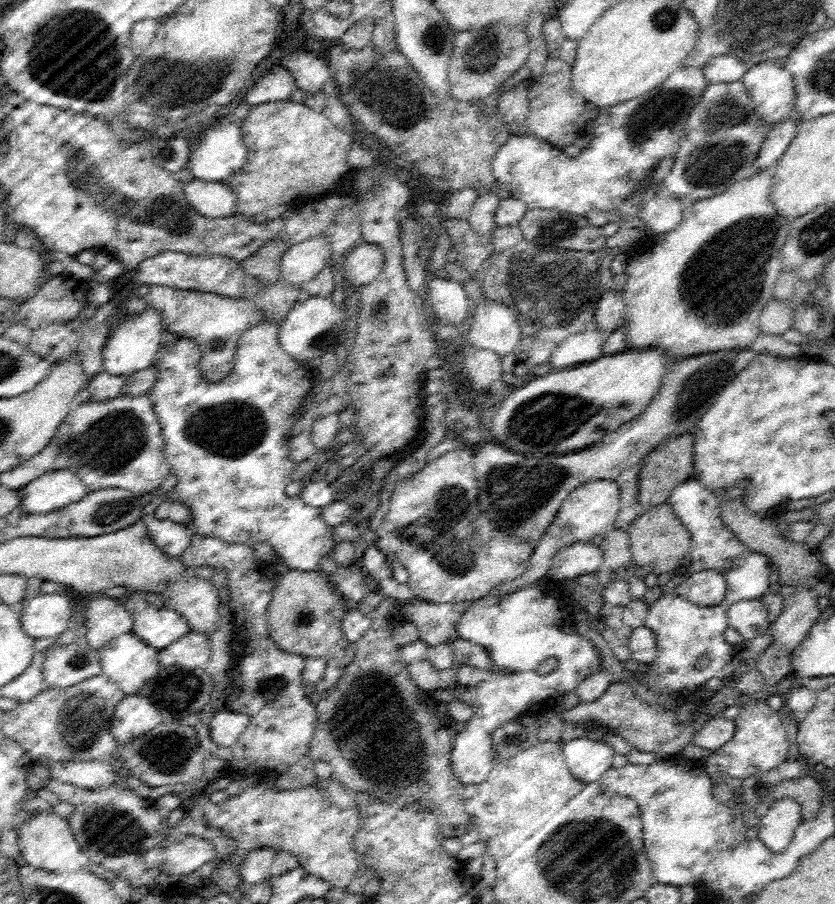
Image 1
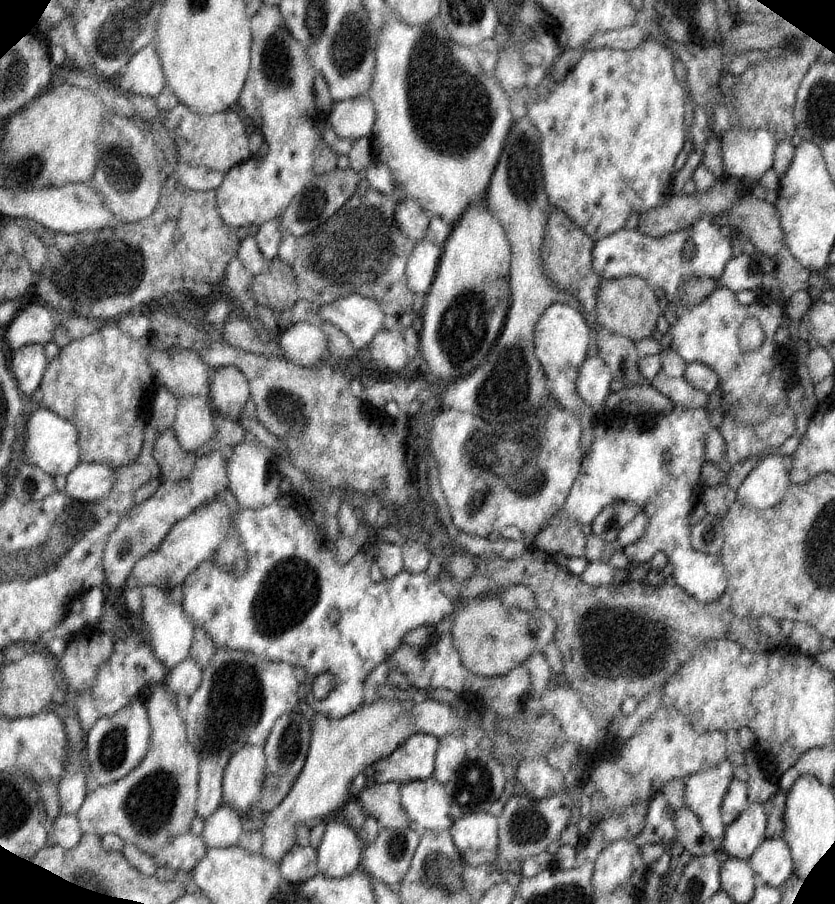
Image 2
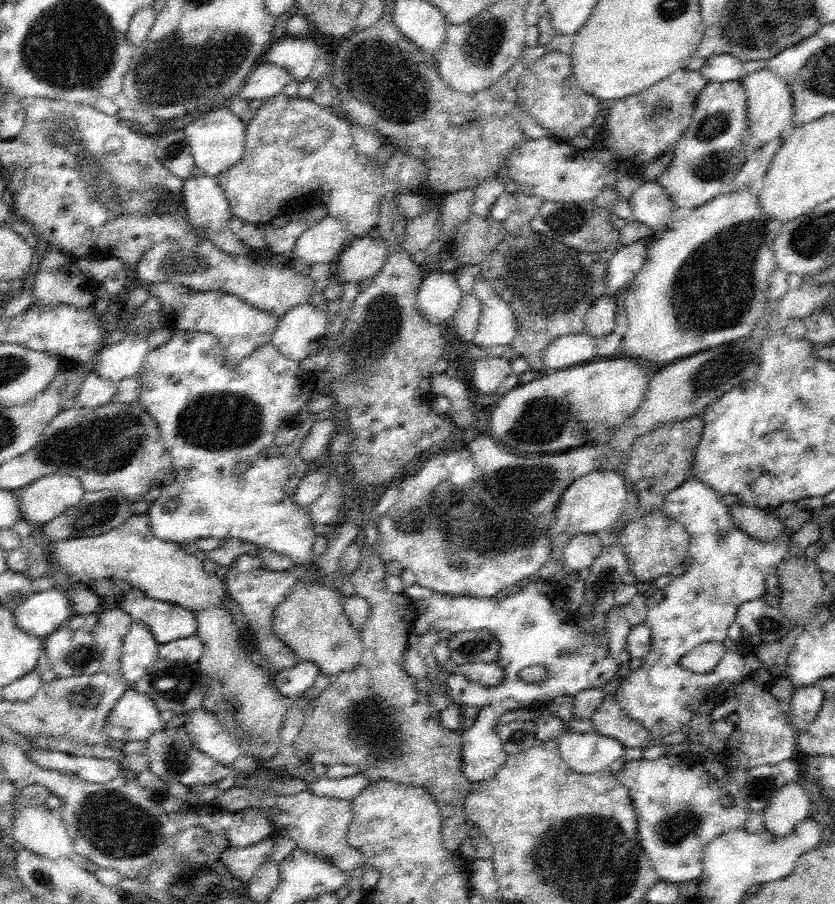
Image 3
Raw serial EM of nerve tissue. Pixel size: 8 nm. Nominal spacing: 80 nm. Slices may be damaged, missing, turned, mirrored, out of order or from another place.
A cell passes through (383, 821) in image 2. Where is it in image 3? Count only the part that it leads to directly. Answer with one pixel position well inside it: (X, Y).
(109, 633)

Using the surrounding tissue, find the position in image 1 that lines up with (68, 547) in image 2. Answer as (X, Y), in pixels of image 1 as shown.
(141, 218)

